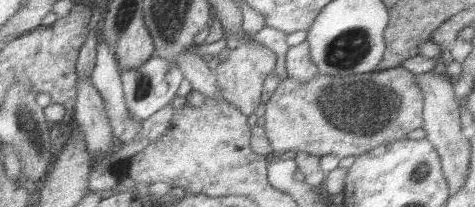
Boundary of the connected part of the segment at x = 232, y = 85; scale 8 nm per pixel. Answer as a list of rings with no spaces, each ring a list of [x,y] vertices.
[[[240,44],[230,56],[226,62],[220,62],[216,72],[218,72],[218,82],[220,82],[220,88],[224,92],[224,100],[232,102],[234,106],[240,108],[242,114],[246,114],[248,118],[252,114],[256,114],[264,104],[264,88],[266,88],[266,80],[270,74],[274,74],[274,68],[276,68],[276,62],[278,62],[278,56],[264,48],[262,44]]]

